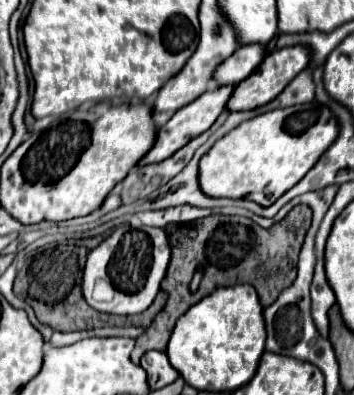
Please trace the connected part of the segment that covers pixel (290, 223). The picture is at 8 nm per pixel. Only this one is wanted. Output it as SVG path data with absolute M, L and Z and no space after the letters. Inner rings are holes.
M305 204L295 206L279 224L271 228L259 228L249 218L243 216L221 216L213 214L191 224L169 224L165 228L167 240L171 244L171 264L161 282L161 288L169 294L167 306L155 316L147 332L137 336L137 344L131 352L131 360L139 364L139 358L149 350L165 350L171 328L177 318L187 312L195 302L211 294L219 286L251 284L263 308L271 306L283 288L289 288L297 276L297 256L305 238L305 232L311 226L311 208ZM197 268L203 268L201 286L197 292L189 290L189 282Z

